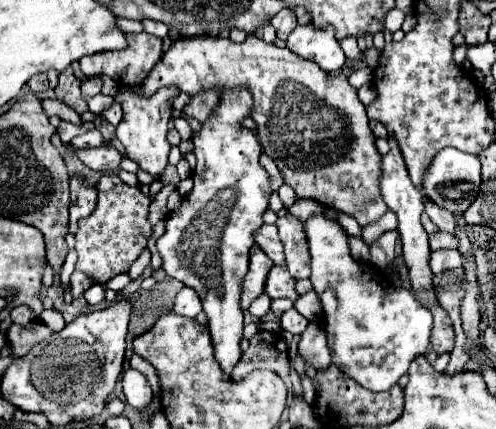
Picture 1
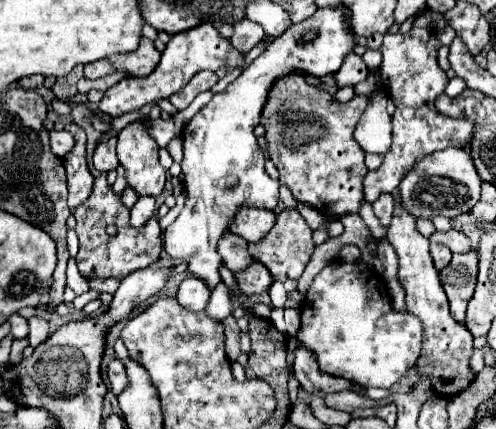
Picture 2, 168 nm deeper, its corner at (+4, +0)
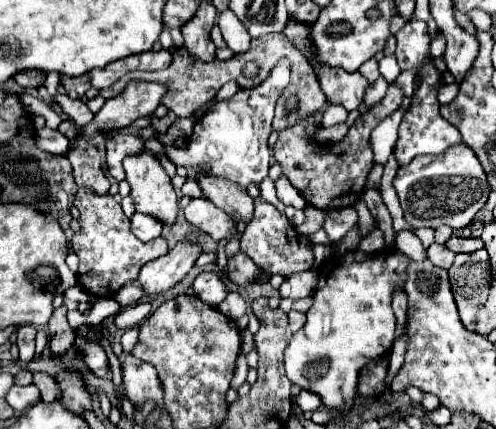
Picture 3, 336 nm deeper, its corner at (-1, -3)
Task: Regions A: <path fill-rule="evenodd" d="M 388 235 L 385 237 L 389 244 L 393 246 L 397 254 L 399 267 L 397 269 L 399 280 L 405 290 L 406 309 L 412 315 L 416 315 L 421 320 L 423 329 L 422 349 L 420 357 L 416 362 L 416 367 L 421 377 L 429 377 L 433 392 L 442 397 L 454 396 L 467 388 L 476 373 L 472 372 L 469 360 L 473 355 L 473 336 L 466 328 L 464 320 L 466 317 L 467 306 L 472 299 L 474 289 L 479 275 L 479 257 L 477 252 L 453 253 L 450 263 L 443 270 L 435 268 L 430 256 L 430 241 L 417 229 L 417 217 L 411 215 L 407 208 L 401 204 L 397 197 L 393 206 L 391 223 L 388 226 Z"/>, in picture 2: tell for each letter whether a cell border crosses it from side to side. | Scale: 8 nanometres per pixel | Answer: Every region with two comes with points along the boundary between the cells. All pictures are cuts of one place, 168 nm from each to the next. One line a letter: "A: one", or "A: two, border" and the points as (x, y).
A: two, border (439, 271), (438, 279), (448, 302), (449, 313), (458, 322), (463, 323)

